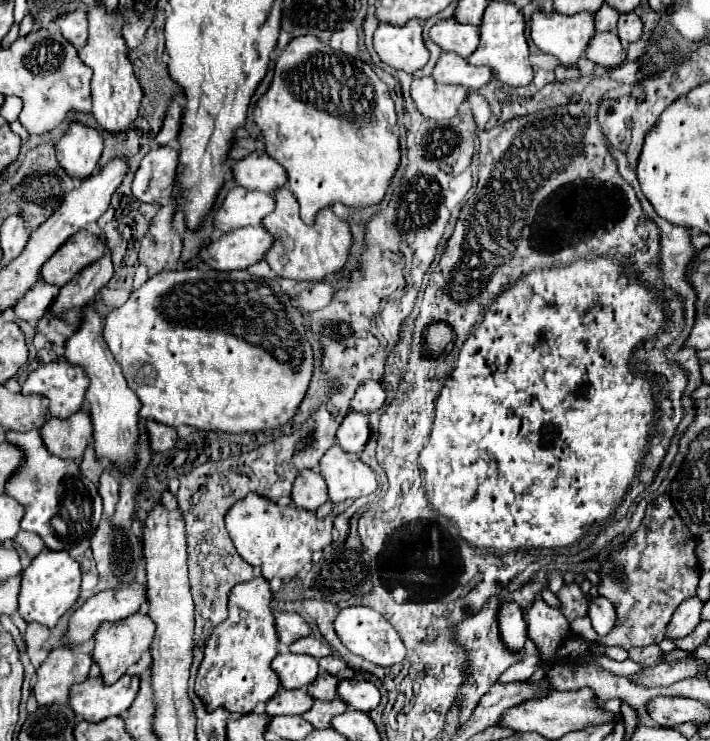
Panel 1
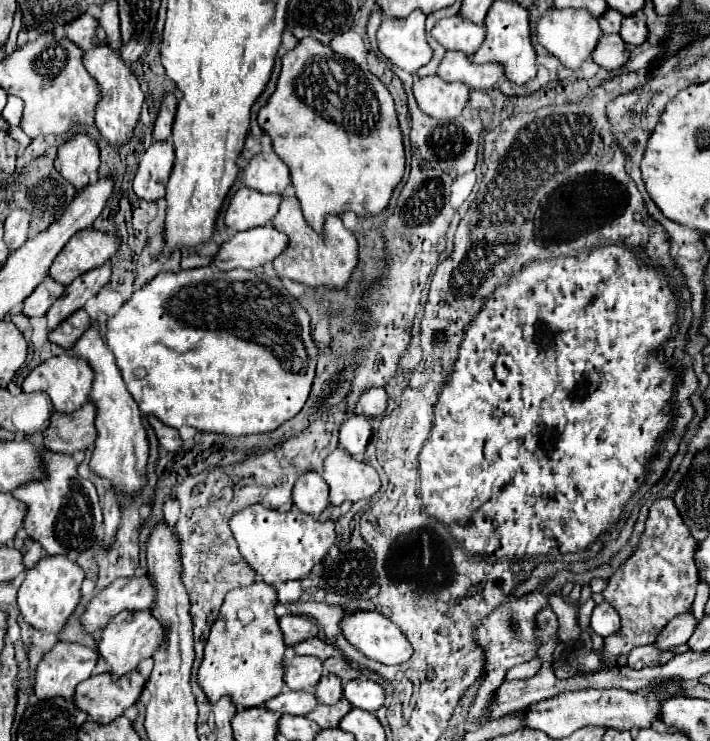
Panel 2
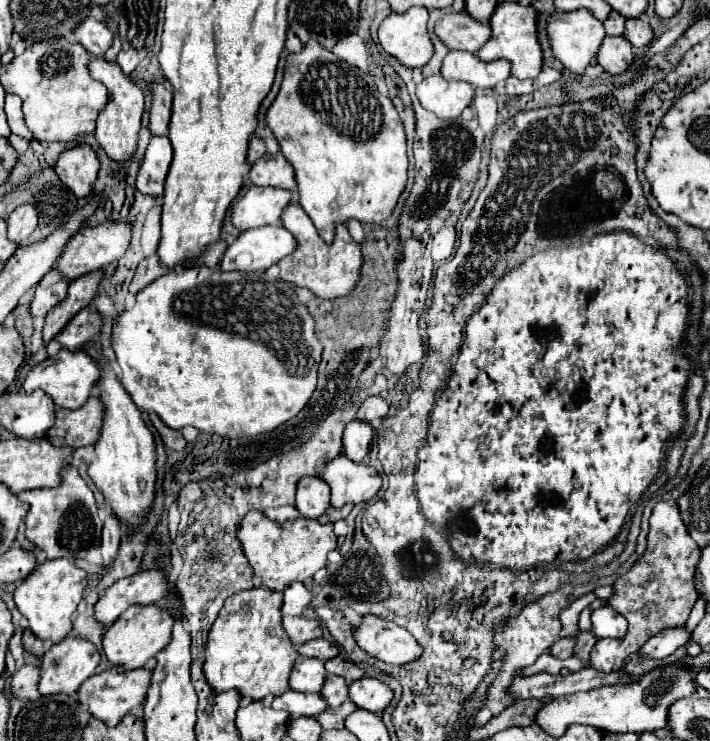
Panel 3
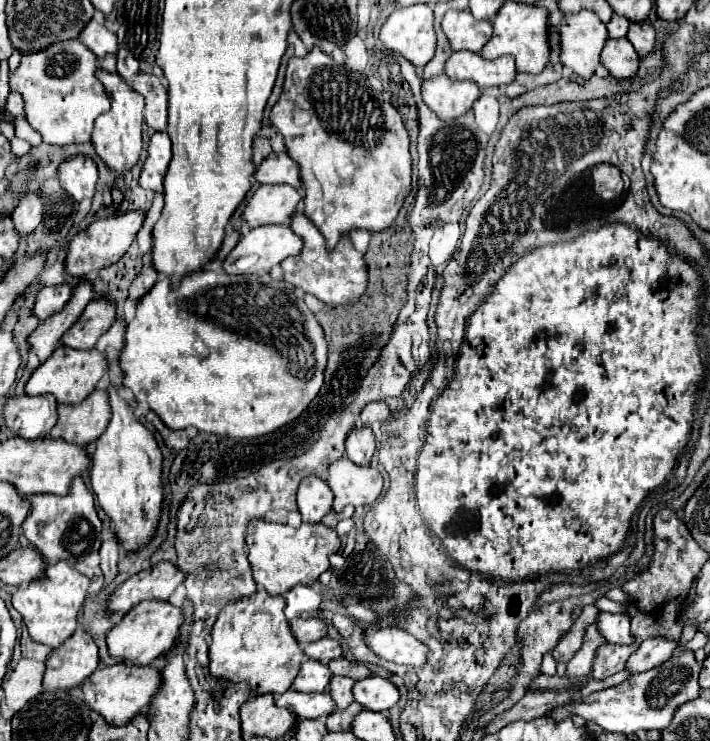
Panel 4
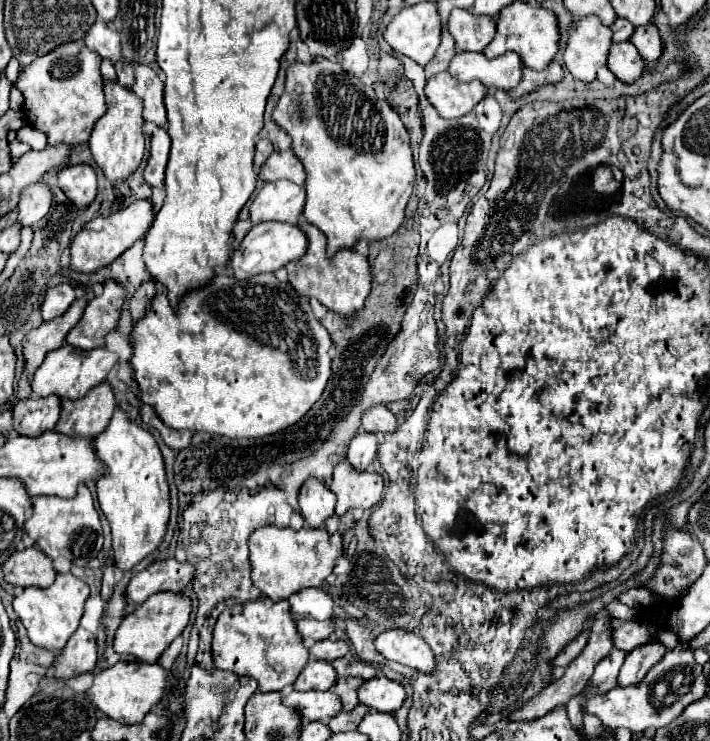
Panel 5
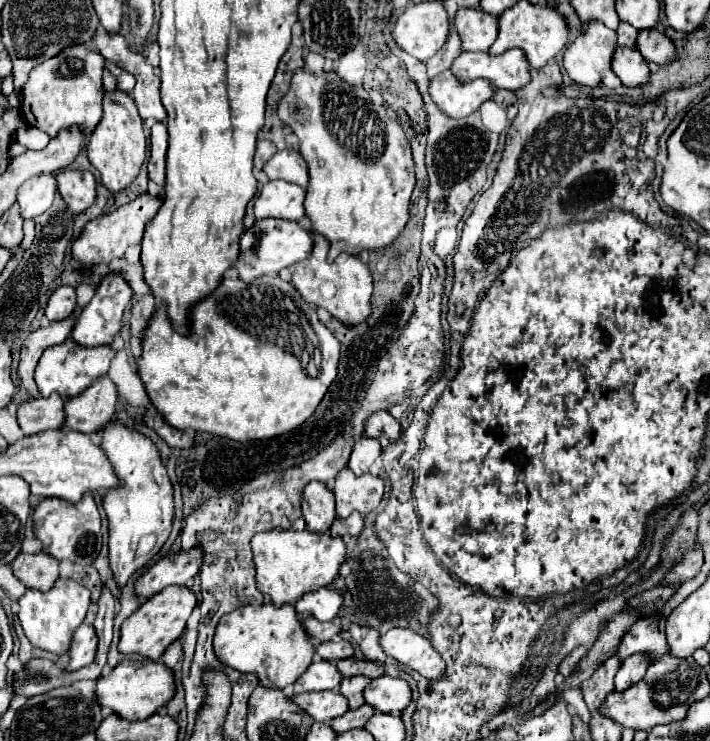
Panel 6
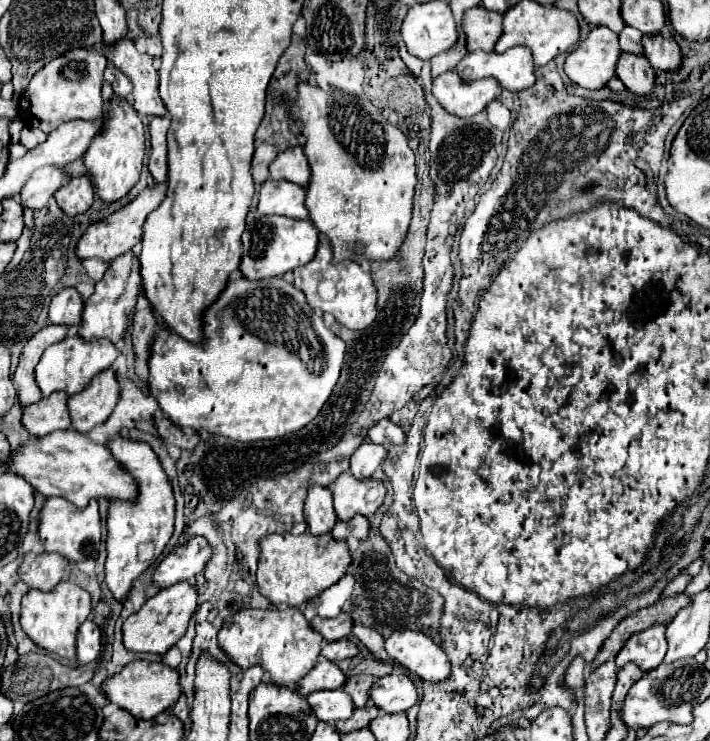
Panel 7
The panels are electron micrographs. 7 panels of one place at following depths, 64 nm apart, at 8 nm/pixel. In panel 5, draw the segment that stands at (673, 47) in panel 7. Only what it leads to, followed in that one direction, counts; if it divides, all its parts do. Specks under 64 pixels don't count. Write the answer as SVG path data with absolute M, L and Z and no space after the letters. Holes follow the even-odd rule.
M654 24L634 28L634 34L632 34L630 42L636 46L636 50L640 52L640 56L646 62L654 62L662 54L662 40L660 40Z

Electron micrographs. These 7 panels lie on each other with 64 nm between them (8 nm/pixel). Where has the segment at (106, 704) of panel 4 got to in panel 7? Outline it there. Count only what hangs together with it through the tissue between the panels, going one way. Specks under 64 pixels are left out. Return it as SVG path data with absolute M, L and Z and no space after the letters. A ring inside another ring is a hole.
M138 660L138 662L126 664L120 672L106 678L102 682L102 692L106 694L108 702L116 704L122 710L128 710L134 718L148 720L174 706L174 702L180 696L180 676L178 676L178 670L172 670L162 662Z

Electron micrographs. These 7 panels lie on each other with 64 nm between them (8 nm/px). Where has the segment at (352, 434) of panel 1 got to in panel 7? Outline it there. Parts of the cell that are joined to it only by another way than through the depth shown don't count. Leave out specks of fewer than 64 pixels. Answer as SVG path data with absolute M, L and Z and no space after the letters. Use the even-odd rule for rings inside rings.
M362 442L356 452L350 458L350 472L356 478L370 478L378 464L382 464L386 458L386 450L380 444Z

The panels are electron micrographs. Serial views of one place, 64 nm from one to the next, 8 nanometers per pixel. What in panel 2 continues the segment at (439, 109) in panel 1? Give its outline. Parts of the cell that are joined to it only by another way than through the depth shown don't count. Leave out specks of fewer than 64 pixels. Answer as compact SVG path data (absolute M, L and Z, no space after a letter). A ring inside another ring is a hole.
M426 76L414 82L414 98L418 108L438 120L450 120L460 116L468 102L470 88L460 82L442 82L438 76Z

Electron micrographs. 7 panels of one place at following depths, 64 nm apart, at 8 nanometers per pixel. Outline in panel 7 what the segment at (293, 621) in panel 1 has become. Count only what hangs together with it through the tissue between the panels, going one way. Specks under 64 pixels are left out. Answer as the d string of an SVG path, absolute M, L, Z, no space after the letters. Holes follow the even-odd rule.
M344 612L330 620L314 616L310 620L310 626L312 626L312 630L320 632L326 642L334 642L340 638L346 638L352 632L352 618L350 618L350 614L344 614Z

